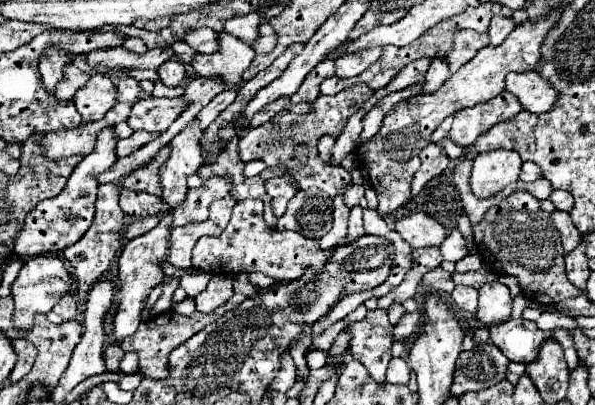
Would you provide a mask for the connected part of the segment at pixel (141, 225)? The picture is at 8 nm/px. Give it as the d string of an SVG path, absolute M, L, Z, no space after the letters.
M146 217L146 219L138 219L138 221L134 221L134 223L130 223L130 225L126 227L124 237L126 237L126 239L140 237L140 235L148 233L150 229L154 229L158 223L160 223L160 219L158 219L158 217Z

